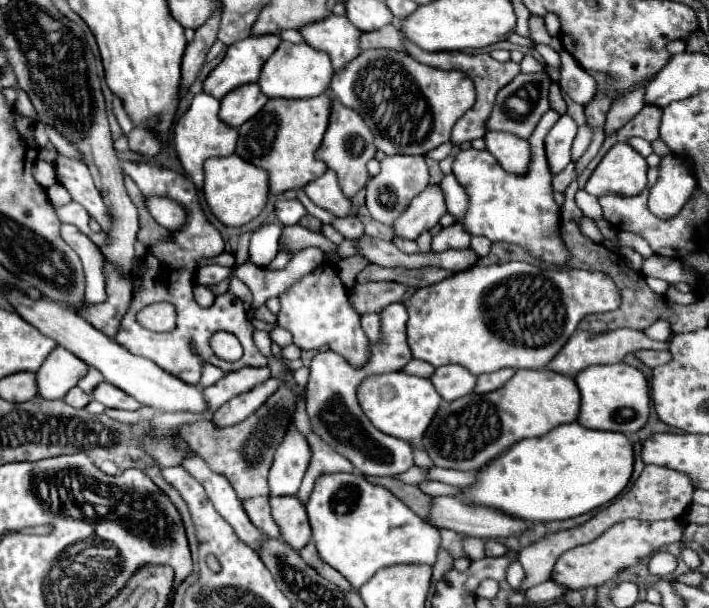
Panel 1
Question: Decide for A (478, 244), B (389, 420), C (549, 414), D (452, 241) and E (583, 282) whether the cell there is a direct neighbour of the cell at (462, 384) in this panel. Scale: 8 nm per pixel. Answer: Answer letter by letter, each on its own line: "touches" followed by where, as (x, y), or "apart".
A: apart
B: touches (436, 390)
C: touches (457, 398)
D: apart
E: touches (461, 365)

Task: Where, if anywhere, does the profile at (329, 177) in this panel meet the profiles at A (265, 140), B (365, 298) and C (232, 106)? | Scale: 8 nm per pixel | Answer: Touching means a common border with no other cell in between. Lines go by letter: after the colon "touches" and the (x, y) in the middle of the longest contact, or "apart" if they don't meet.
A: touches (315, 178)
B: apart
C: apart

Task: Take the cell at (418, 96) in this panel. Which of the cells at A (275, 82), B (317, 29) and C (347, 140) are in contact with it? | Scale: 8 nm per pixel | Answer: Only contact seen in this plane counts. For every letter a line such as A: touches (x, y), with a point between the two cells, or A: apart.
A: touches (330, 81)
B: touches (348, 61)
C: touches (358, 116)

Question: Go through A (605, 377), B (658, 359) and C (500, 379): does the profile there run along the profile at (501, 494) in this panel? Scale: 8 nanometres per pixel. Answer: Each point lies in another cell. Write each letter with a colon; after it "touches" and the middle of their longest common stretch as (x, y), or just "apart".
A: touches (602, 429)
B: apart
C: apart

